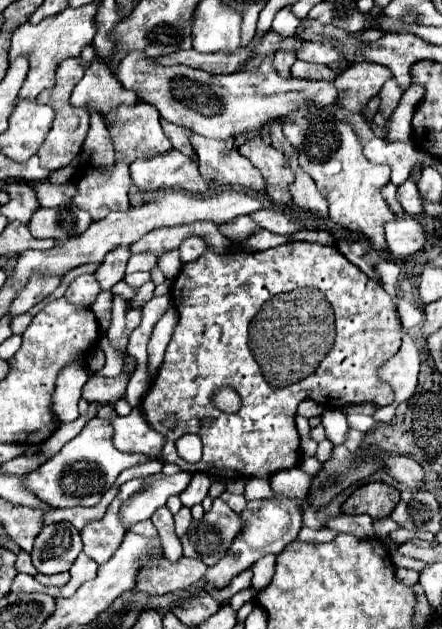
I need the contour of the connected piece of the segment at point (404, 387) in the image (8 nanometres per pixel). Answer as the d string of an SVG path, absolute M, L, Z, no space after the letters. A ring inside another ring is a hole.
M405 336L399 352L389 358L379 370L381 382L387 382L395 390L395 402L405 402L413 396L417 388L417 374L419 374L419 346L413 338Z

